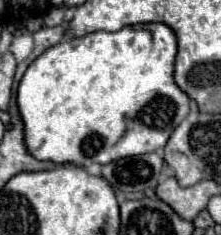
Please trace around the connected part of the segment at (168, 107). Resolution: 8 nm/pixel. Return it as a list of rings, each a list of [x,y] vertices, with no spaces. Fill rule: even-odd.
[[[139,24],[139,26],[125,26],[119,32],[93,32],[81,38],[73,38],[73,40],[65,40],[49,50],[45,50],[23,74],[19,88],[17,88],[17,106],[19,106],[19,114],[23,120],[23,132],[25,132],[25,146],[27,152],[37,158],[37,160],[49,160],[49,162],[57,162],[57,164],[67,164],[73,162],[77,166],[89,166],[93,162],[97,164],[109,164],[113,160],[119,158],[127,158],[127,156],[139,156],[139,154],[147,154],[147,152],[159,152],[171,132],[179,126],[179,122],[183,120],[183,116],[187,116],[189,112],[189,96],[185,92],[179,90],[179,86],[173,82],[173,62],[175,62],[175,54],[177,54],[177,38],[173,34],[173,30],[165,24]]]

